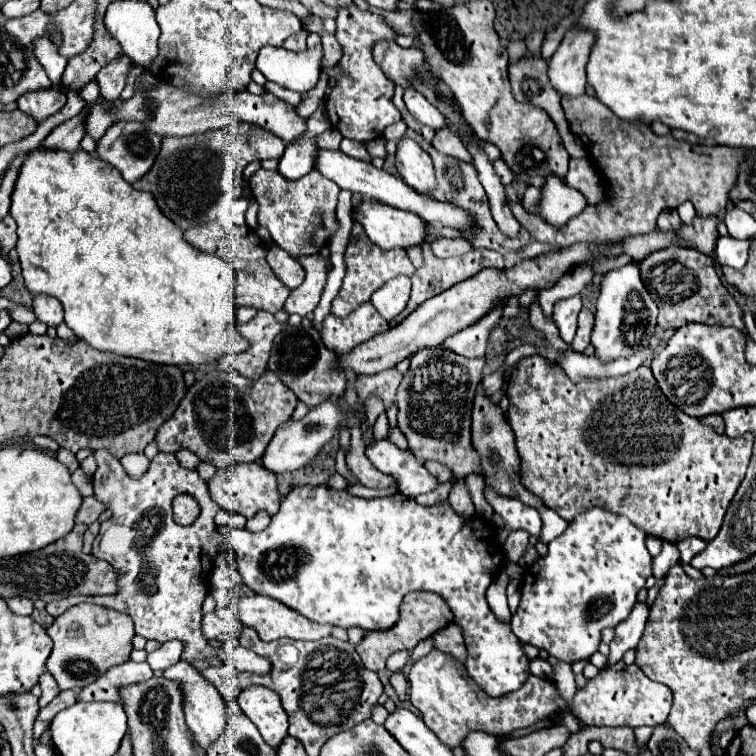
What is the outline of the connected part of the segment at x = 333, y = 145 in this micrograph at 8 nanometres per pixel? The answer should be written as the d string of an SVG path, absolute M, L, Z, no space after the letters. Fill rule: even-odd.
M330 128L330 130L326 130L324 134L318 136L320 148L326 148L326 150L338 150L340 140L342 140L342 136L340 136L340 132L336 132L336 128Z

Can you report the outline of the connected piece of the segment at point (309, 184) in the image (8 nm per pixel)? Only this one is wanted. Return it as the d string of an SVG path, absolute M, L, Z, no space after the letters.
M260 168L250 176L250 190L260 206L258 224L264 226L272 240L286 250L294 260L300 256L314 256L332 240L340 228L336 218L336 200L340 188L336 182L324 178L318 170L308 172L300 180L288 180L278 170Z

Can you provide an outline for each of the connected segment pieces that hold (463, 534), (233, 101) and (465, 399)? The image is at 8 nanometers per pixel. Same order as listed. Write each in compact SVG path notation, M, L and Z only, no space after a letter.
M300 486L284 496L270 526L260 534L246 528L220 528L212 534L212 542L214 546L228 548L236 554L242 582L252 592L270 596L318 624L384 630L398 620L398 608L408 592L432 590L448 602L454 622L462 626L468 648L466 670L488 696L504 696L518 690L530 674L528 658L520 648L520 640L512 634L510 624L500 622L492 614L486 602L486 590L504 560L502 546L498 552L488 522L482 522L480 518L464 520L448 502L420 506L414 498L408 498L402 492L382 498L356 498L346 490L338 492L326 486Z
M162 82L160 86L154 86L150 90L136 90L130 100L98 100L88 108L88 114L84 118L86 134L94 140L100 140L112 124L124 120L124 122L142 122L150 132L156 132L160 136L190 136L194 132L206 132L206 130L218 130L224 126L230 126L234 122L254 122L264 130L270 130L272 134L280 136L286 144L296 138L300 132L304 132L306 122L294 112L290 104L276 98L273 94L254 96L250 92L228 92L230 96L222 96L220 100L212 100L212 104L204 104L198 96L192 96L190 92L172 86L170 82Z
M438 346L424 348L412 356L410 368L404 374L402 384L398 386L398 394L396 394L398 426L406 434L408 446L418 458L436 460L446 468L450 468L454 478L464 478L472 472L480 474L480 458L476 456L470 442L470 414L472 414L472 400L474 400L476 388L482 380L482 368L484 368L484 358L470 360L448 348L438 348Z

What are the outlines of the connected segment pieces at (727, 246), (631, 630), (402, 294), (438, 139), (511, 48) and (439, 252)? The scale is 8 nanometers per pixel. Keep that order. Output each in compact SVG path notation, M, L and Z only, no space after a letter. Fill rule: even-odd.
M720 236L716 246L716 260L720 266L730 266L734 270L740 270L744 268L746 258L748 258L748 240Z
M636 602L630 616L614 628L616 636L610 642L610 656L608 656L606 666L610 666L612 662L620 662L626 650L636 648L636 644L644 632L644 624L646 624L648 616L650 616L648 602Z
M400 274L388 280L384 286L380 286L372 294L370 302L388 322L392 322L392 318L396 318L406 308L408 298L410 298L410 278Z
M442 128L440 132L436 132L434 140L432 140L432 146L446 154L446 156L452 156L456 160L462 160L462 162L468 162L472 164L472 154L466 150L466 146L462 144L462 140L458 136L454 136L448 128Z
M524 40L512 41L508 43L506 49L509 56L509 63L519 60L527 52Z
M436 238L432 240L432 252L438 256L438 258L448 258L448 256L460 256L464 252L468 252L472 248L470 242L466 242L464 238Z

